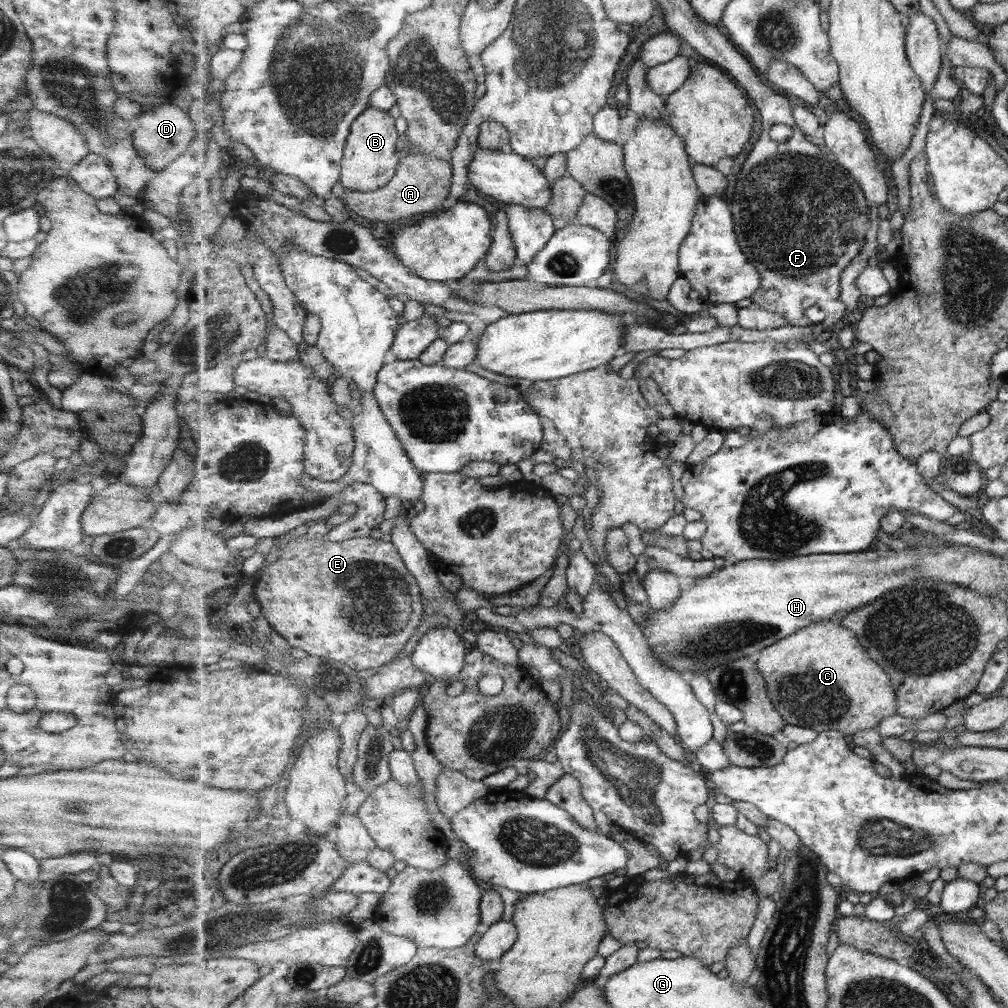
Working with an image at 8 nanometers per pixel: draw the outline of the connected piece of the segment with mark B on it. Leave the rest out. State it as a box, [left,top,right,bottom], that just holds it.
[340,106,403,192]

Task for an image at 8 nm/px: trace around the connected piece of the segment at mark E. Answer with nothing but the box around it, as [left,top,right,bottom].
[248,535,426,673]

